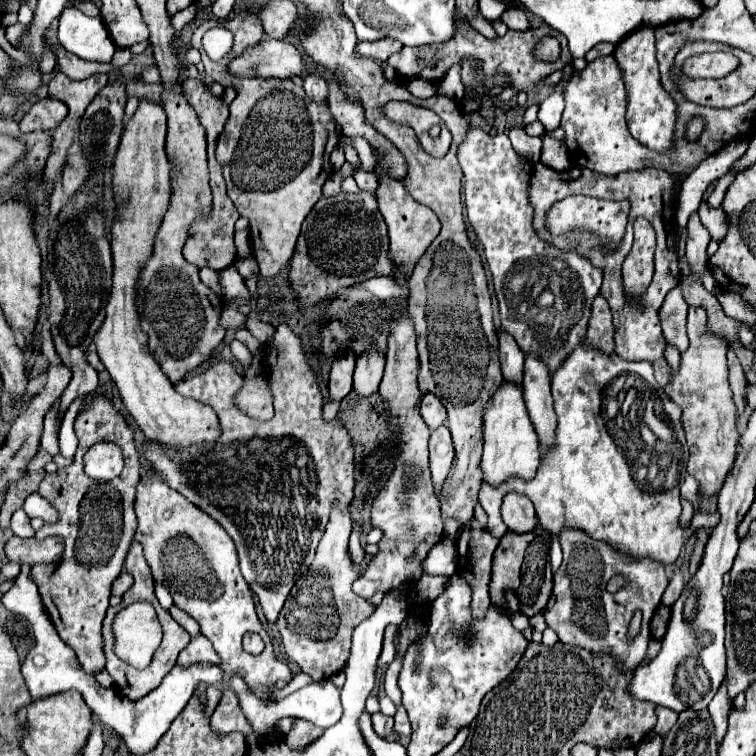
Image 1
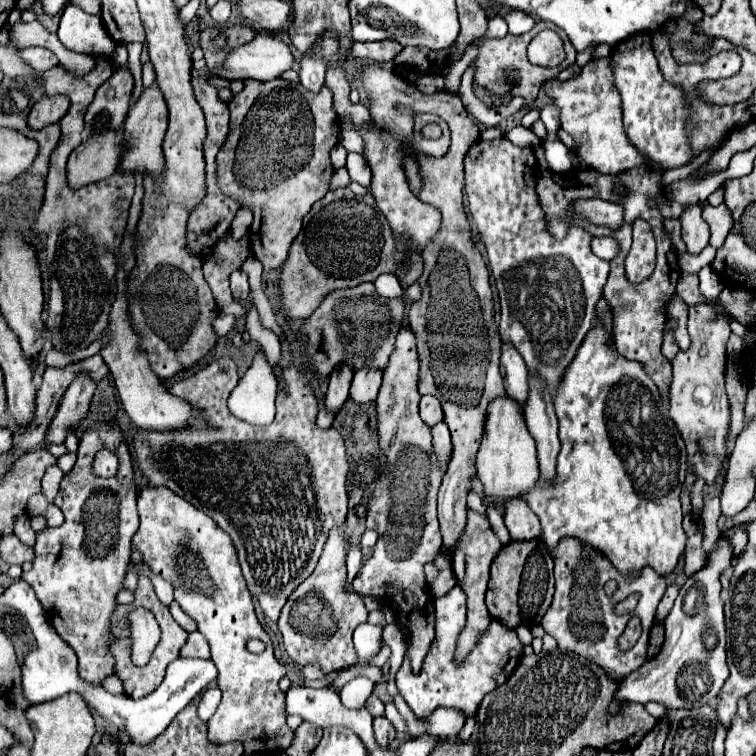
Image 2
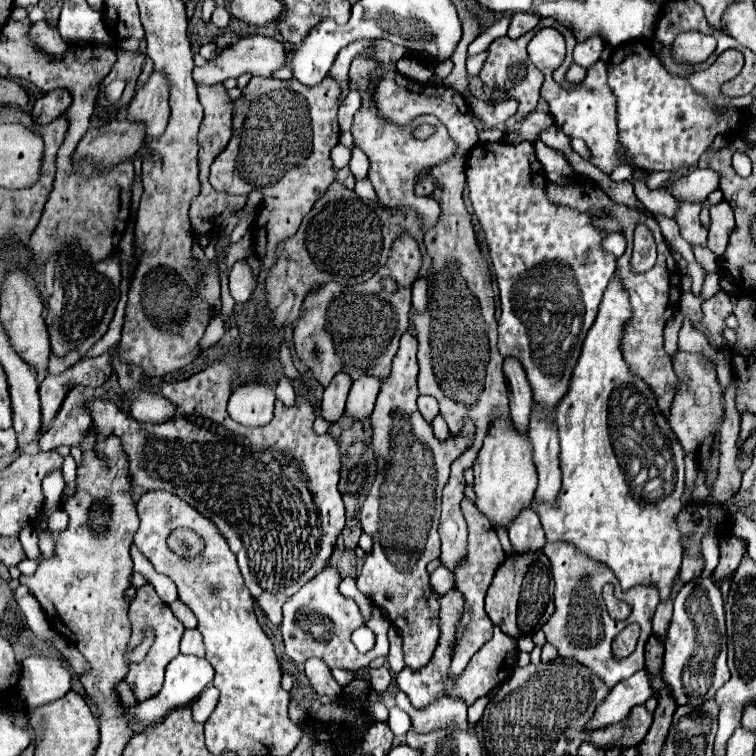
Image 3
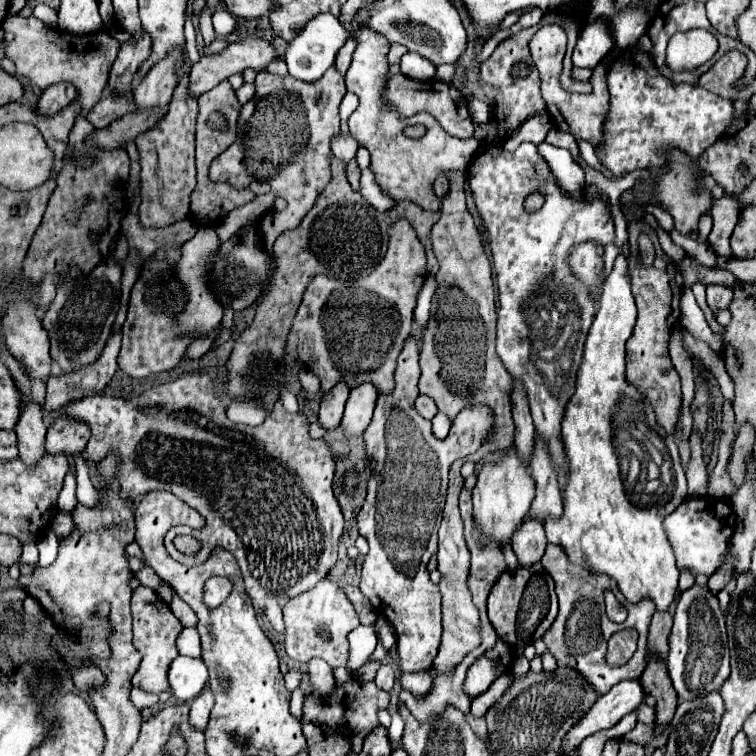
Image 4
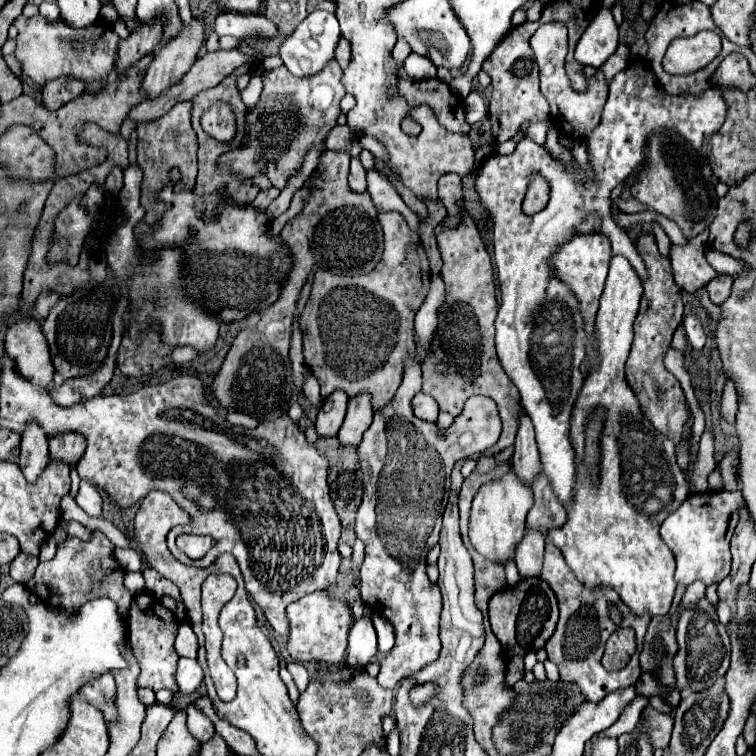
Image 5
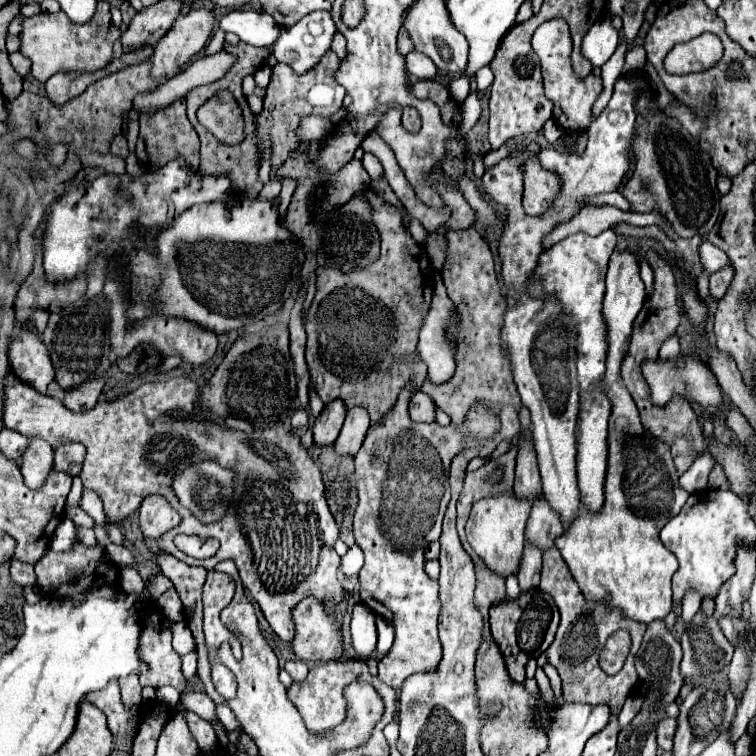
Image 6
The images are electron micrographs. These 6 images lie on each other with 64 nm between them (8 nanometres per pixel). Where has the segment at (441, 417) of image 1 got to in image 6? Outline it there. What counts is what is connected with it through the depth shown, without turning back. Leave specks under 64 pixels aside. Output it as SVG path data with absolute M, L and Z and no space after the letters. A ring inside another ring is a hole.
M416 392L410 400L410 406L408 406L408 414L412 420L418 420L418 422L432 422L434 420L434 402L428 394L424 392Z

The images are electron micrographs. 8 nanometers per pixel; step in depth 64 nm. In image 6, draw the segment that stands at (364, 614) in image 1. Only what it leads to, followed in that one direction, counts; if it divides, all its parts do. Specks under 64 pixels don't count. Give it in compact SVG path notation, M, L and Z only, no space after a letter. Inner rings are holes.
M306 598L294 608L294 654L304 662L330 662L342 656L342 634L318 600Z

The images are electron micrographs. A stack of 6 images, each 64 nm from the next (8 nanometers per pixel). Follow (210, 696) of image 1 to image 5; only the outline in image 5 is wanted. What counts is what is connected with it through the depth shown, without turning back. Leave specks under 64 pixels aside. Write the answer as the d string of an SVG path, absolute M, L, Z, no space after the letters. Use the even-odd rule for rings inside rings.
M188 706L188 730L198 742L208 742L214 736L214 726L212 722L194 706Z

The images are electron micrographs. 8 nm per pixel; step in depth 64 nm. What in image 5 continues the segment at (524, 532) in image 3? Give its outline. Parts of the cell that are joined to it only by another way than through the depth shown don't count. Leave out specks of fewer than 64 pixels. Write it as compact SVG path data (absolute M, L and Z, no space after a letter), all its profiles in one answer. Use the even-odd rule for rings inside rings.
M526 530L522 542L516 548L516 566L522 580L524 576L540 574L542 556L544 556L544 536L536 530Z

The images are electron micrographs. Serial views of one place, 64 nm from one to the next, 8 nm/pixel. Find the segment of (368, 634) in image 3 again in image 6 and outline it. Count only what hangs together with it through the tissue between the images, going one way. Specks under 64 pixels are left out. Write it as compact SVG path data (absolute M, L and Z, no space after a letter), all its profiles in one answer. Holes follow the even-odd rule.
M362 602L352 608L352 646L358 658L367 659L376 648L376 614Z

